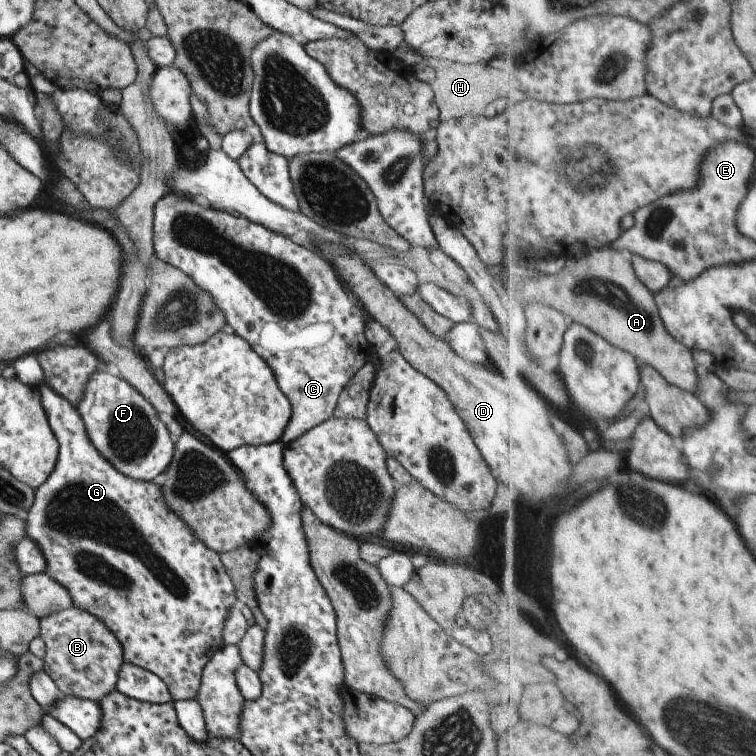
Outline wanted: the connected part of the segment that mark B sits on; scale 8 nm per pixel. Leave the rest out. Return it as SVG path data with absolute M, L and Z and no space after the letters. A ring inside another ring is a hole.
M69 607L39 619L39 634L45 645L45 654L42 658L42 670L51 678L59 692L65 696L74 696L78 699L98 701L102 696L115 690L116 676L122 663L122 648L113 633L105 625L92 617L88 612Z

